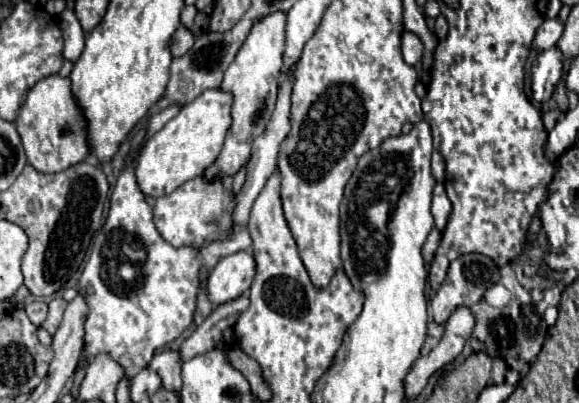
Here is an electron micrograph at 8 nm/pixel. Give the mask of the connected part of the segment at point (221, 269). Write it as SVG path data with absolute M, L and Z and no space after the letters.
M237 252L217 262L207 278L207 296L215 306L245 294L255 276L255 260L249 252Z

